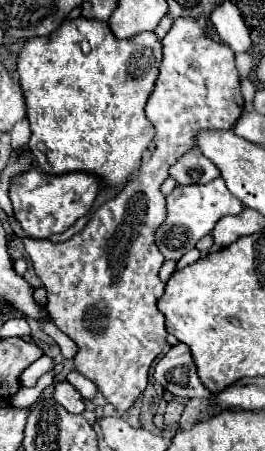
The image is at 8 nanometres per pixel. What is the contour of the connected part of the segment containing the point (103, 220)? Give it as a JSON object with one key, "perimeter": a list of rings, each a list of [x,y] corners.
{"perimeter":[[[175,19],[161,45],[163,61],[159,67],[159,77],[145,105],[147,119],[155,127],[155,151],[151,159],[145,161],[139,169],[139,175],[131,179],[111,201],[99,207],[85,229],[69,241],[51,243],[49,239],[21,237],[27,253],[31,255],[37,277],[47,289],[47,309],[53,317],[53,323],[79,345],[79,353],[75,355],[75,369],[91,379],[105,395],[107,403],[115,405],[121,413],[127,411],[133,401],[145,391],[149,367],[167,343],[165,317],[157,309],[157,301],[161,299],[165,287],[165,283],[159,281],[157,273],[165,259],[153,239],[155,231],[165,221],[165,195],[159,191],[159,187],[167,179],[169,167],[181,155],[195,149],[197,131],[231,129],[243,113],[243,97],[239,91],[235,55],[227,45],[209,39],[195,19]]]}

